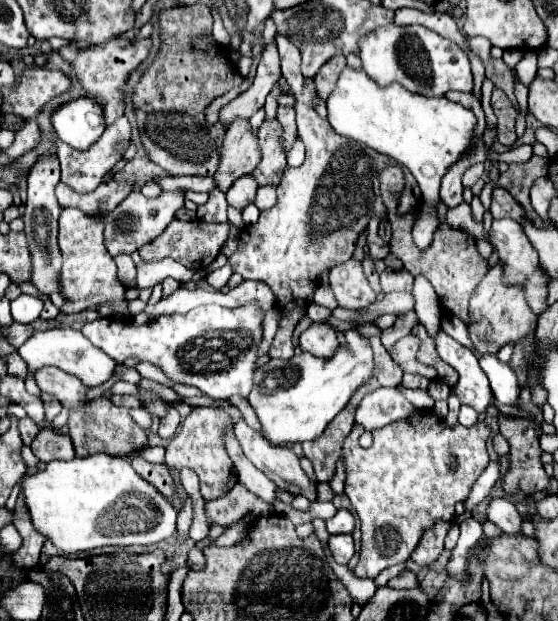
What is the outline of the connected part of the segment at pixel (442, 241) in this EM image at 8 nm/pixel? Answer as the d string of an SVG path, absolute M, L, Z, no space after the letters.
M382 176L382 194L384 194L384 200L386 200L386 206L390 210L388 214L388 220L392 224L392 230L394 230L394 238L390 242L390 252L402 260L404 268L418 276L426 276L430 280L430 284L434 286L438 298L440 298L440 304L446 308L446 312L466 320L466 310L468 310L468 300L470 300L470 294L474 292L476 284L486 276L488 272L488 262L478 254L476 250L476 240L468 234L468 232L462 232L462 230L456 230L456 228L450 228L446 222L444 222L444 214L446 214L446 206L438 206L438 216L440 216L440 226L434 234L434 240L430 244L430 248L426 250L418 250L410 238L410 232L412 232L412 226L418 218L418 210L412 210L408 216L396 216L394 214L394 196L390 194L386 182L384 182L384 176Z

